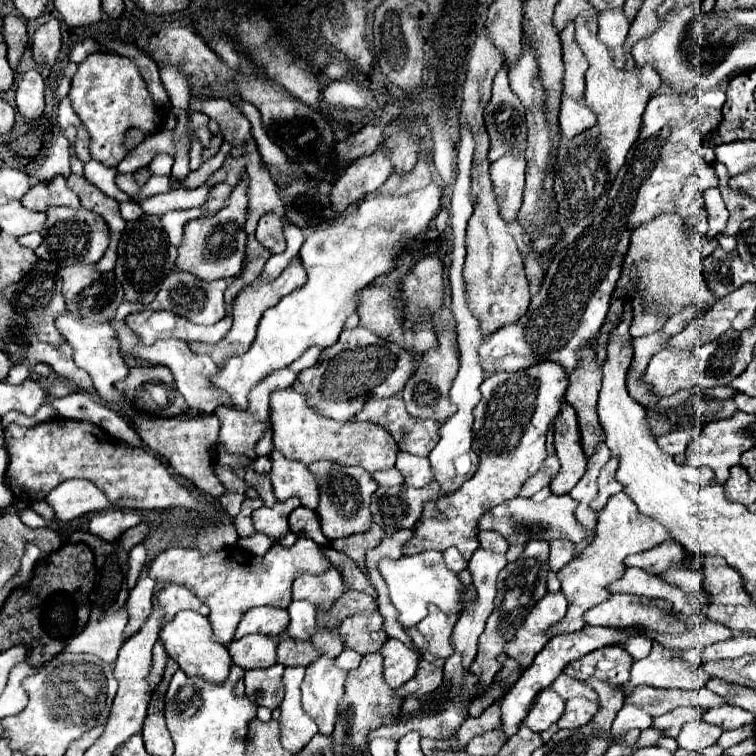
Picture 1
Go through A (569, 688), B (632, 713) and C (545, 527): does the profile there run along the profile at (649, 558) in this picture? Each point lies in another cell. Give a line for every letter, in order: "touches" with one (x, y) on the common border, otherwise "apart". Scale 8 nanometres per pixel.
A: apart
B: apart
C: apart

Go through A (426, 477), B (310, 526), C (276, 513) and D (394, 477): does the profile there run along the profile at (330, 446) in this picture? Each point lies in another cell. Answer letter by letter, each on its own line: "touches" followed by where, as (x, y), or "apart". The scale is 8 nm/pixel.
A: touches (396, 459)
B: apart
C: apart
D: touches (383, 469)

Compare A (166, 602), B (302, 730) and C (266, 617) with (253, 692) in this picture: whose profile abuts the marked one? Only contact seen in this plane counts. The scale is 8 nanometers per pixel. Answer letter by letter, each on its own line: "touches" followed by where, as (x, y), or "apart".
A: apart
B: touches (283, 687)
C: apart

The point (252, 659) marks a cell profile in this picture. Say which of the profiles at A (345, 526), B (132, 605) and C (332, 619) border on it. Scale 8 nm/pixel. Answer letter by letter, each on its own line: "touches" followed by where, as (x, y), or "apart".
A: apart
B: apart
C: apart

